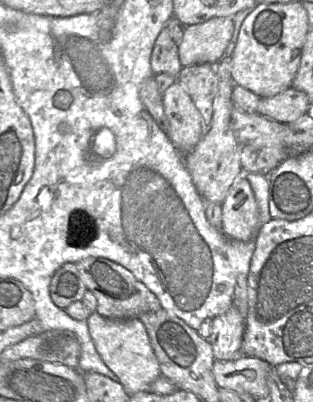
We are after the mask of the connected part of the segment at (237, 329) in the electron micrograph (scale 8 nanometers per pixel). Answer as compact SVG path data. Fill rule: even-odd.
M234 305L213 318L209 342L216 360L231 361L239 355L244 328L244 317Z

